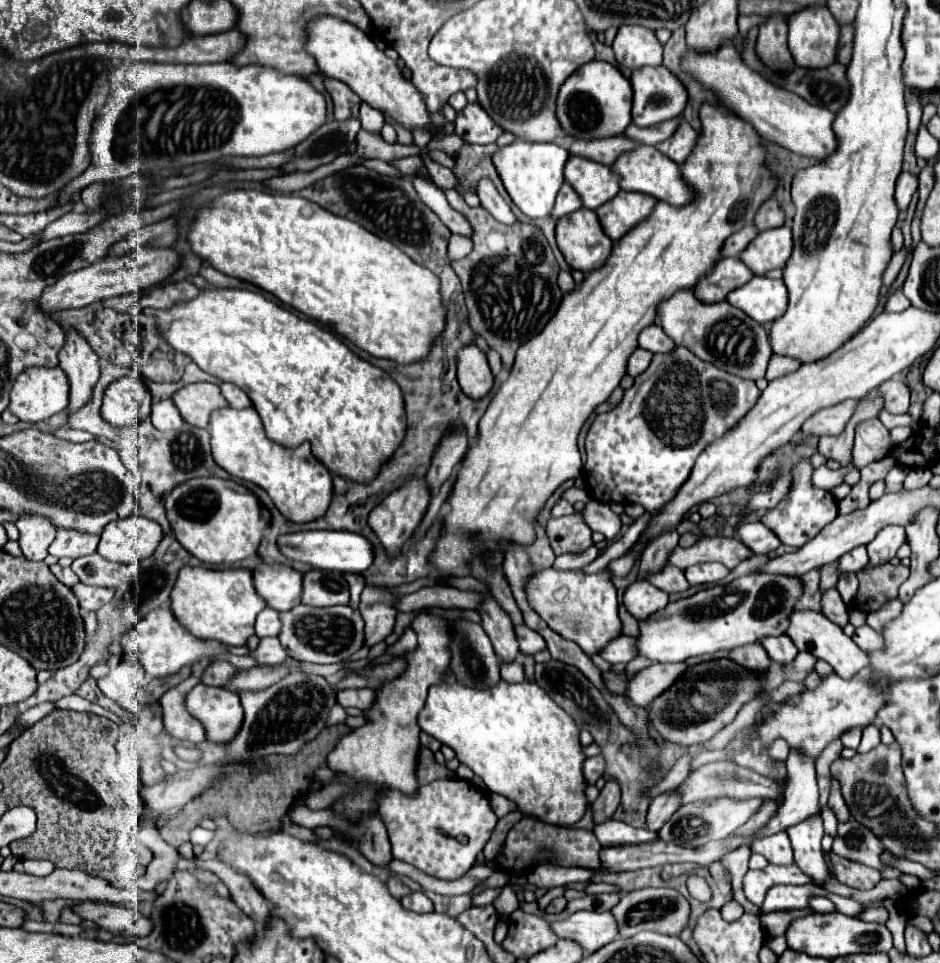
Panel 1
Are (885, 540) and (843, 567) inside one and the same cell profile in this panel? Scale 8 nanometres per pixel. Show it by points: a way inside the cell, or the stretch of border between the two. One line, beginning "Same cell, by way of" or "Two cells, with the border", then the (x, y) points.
Two cells, with the border (865, 568), (869, 561), (869, 557), (867, 554), (867, 546)

